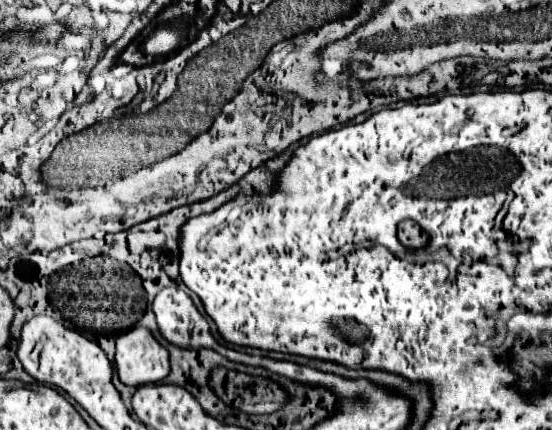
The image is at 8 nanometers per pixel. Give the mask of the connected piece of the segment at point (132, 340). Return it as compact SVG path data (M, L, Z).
M134 327L116 339L118 375L128 385L160 381L168 375L168 351L152 337L146 327Z

